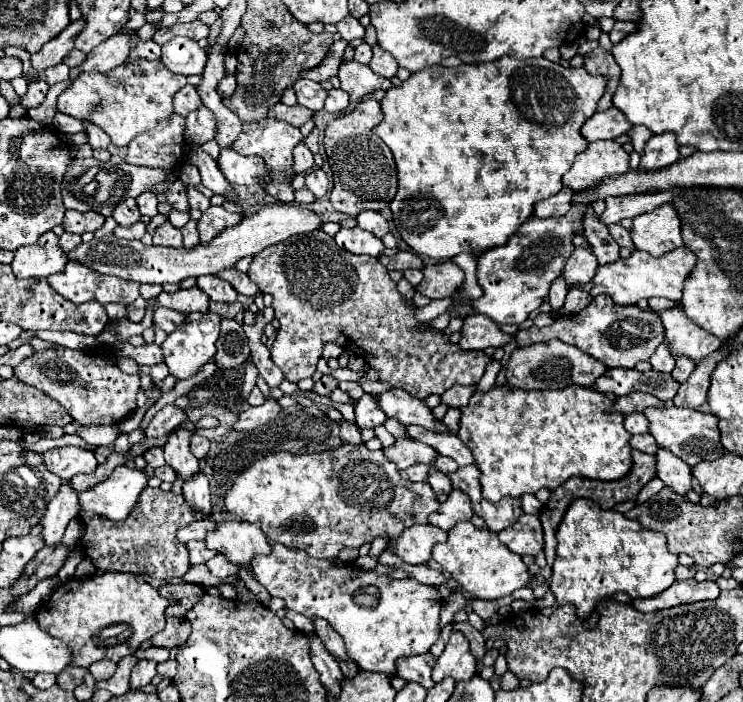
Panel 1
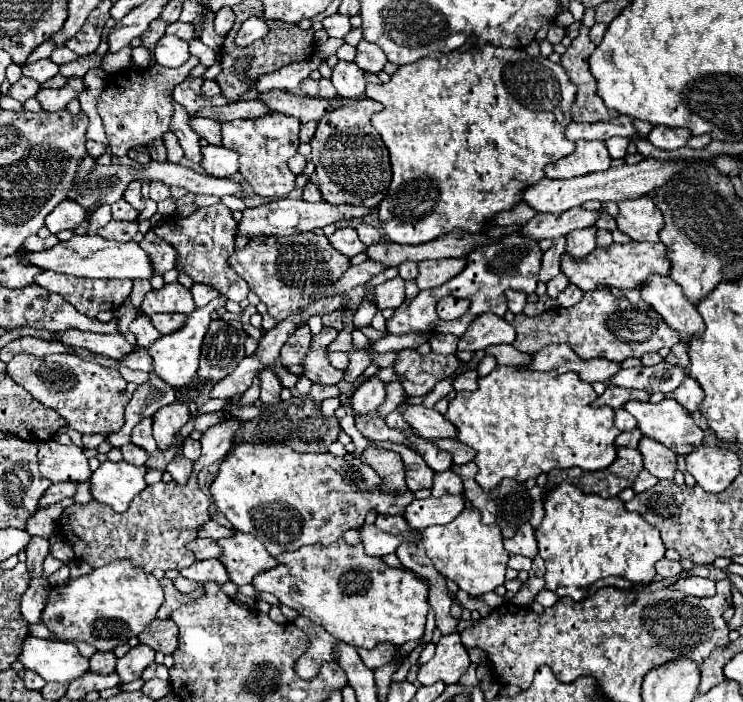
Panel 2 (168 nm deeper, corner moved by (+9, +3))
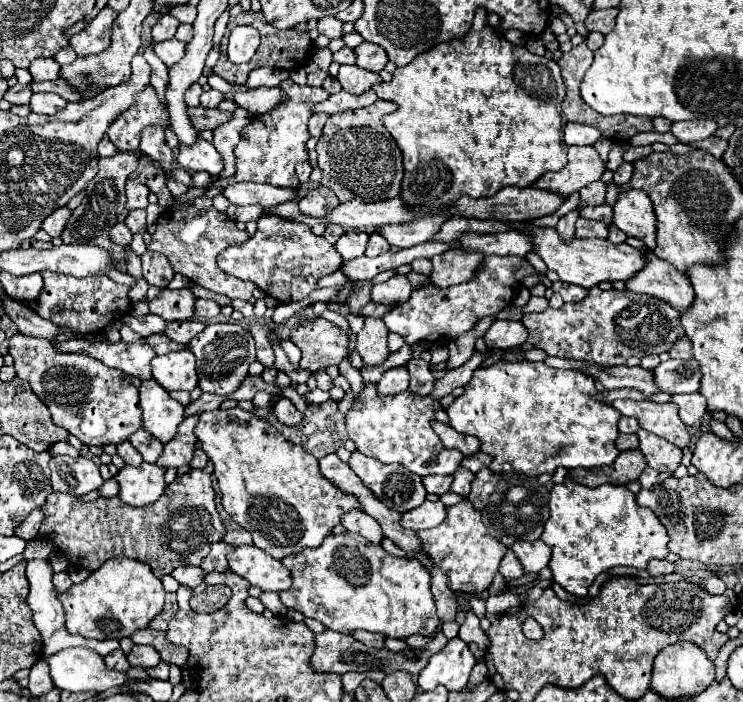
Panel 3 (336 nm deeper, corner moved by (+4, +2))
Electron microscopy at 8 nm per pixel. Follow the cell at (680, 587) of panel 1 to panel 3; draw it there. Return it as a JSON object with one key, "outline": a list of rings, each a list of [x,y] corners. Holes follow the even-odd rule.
{"outline":[[[707,577],[705,579],[705,591],[711,595],[721,595],[725,591],[725,583],[719,577]]]}

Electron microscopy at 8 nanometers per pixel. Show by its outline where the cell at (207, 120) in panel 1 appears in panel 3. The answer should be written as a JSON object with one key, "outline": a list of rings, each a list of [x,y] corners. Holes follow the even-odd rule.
{"outline":[[[237,109],[231,121],[227,121],[227,123],[219,125],[217,129],[213,129],[213,145],[225,161],[225,171],[221,173],[221,179],[231,177],[235,173],[233,149],[239,143],[239,131],[249,123],[249,119],[251,119],[251,113],[247,113],[247,109]]]}

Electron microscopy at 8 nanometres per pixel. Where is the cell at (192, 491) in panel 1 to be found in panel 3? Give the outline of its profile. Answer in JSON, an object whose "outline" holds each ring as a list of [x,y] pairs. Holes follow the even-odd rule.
{"outline":[[[199,413],[197,415],[191,415],[187,417],[179,429],[177,429],[177,437],[175,441],[167,443],[161,457],[157,459],[157,463],[163,467],[163,469],[169,469],[169,467],[175,467],[175,469],[181,469],[185,465],[191,463],[191,457],[193,457],[193,449],[195,449],[195,441],[197,437],[193,435],[193,429],[199,421]]]}

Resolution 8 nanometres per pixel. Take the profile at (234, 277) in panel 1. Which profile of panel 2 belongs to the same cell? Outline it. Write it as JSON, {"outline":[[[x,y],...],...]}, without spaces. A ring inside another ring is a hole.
{"outline":[[[214,204],[208,208],[200,208],[194,214],[186,218],[166,218],[162,226],[154,228],[154,234],[162,240],[166,240],[176,250],[176,262],[182,272],[186,272],[194,282],[212,286],[222,296],[234,302],[242,302],[248,296],[248,284],[226,266],[226,258],[234,252],[234,240],[236,240],[236,220],[232,218],[232,212],[224,204]]]}

